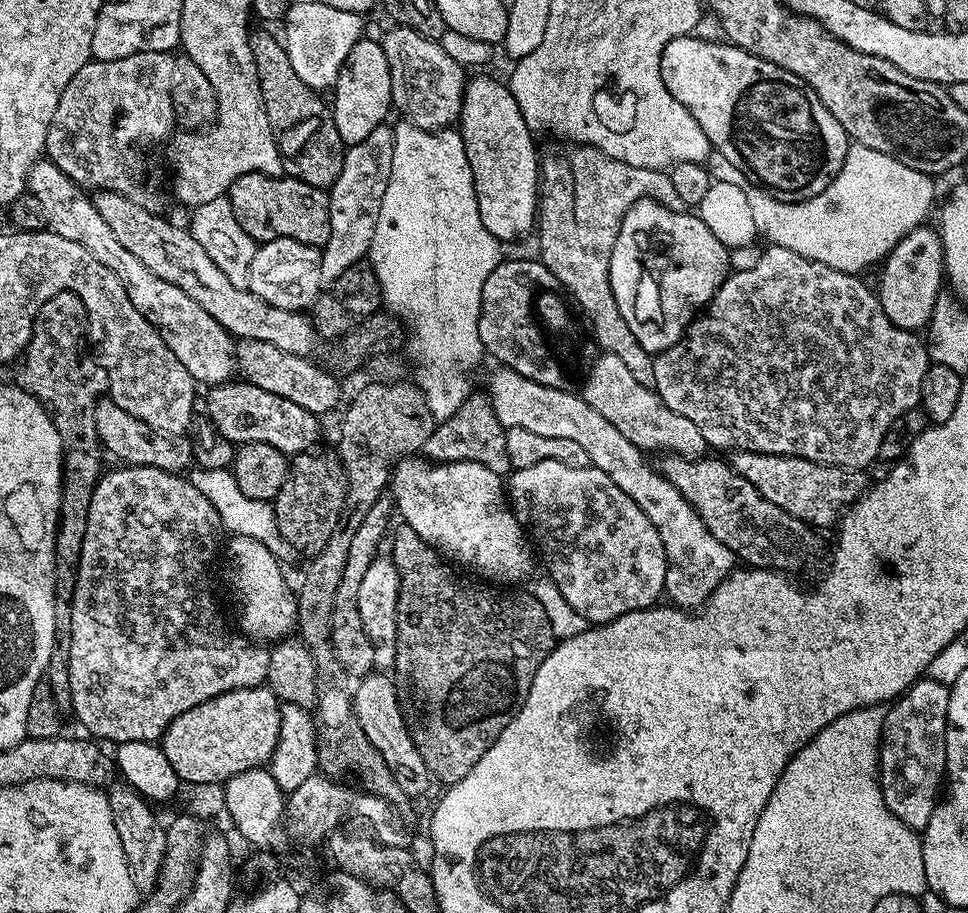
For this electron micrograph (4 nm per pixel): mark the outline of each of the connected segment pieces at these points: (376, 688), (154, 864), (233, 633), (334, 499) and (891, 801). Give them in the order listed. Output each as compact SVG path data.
M373 670L366 676L359 677L352 693L354 714L362 725L362 731L378 754L390 766L390 774L394 774L398 786L407 796L419 798L430 785L430 777L426 762L422 762L422 754L418 750L413 733L408 733L408 724L404 721L404 712L400 709L400 696L396 693L396 684L384 670Z
M120 782L107 789L108 806L114 818L114 830L122 842L124 857L128 863L128 879L134 882L137 893L147 894L156 889L158 874L162 870L162 858L166 858L165 825L156 821L153 808L143 796L127 783Z
M116 466L113 472L105 471L101 475L100 481L97 482L96 489L92 492L92 497L90 498L90 518L86 518L86 538L82 538L82 554L78 562L78 574L76 575L76 585L74 586L74 594L72 595L72 613L70 614L70 694L72 695L72 712L74 716L80 719L80 724L88 731L85 733L89 737L95 738L100 742L109 740L112 746L119 746L126 742L156 742L164 735L165 730L170 726L170 722L174 722L174 718L178 718L178 714L186 714L186 710L198 706L218 694L232 692L235 688L259 688L267 681L269 649L249 640L243 632L237 630L233 625L232 629L220 617L219 610L212 605L212 588L208 585L208 563L216 556L216 535L219 532L222 532L222 525L218 514L214 510L214 506L210 502L210 498L206 498L206 494L202 494L202 490L195 488L192 485L191 479L185 478L183 475L167 472L166 470L158 470L150 466L138 466L137 468Z
M320 451L301 452L291 457L286 482L282 482L282 490L278 490L274 501L282 538L293 553L305 552L308 558L318 555L322 546L330 542L330 534L334 534L334 526L338 526L342 514L348 485L339 455Z
M928 679L917 680L885 711L878 757L880 789L886 806L903 824L917 830L923 830L930 822L930 814L936 809L946 780L946 718L950 688L940 680Z

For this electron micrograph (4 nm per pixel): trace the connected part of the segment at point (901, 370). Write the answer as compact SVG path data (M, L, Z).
M768 246L760 253L760 261L751 268L751 270L742 270L741 272L729 271L727 278L722 282L722 286L718 286L718 290L714 294L714 298L709 304L704 305L702 311L689 324L684 336L674 346L670 346L666 350L655 353L653 359L654 366L654 391L660 400L666 406L670 406L670 410L674 410L678 414L682 414L682 418L690 418L690 422L694 422L694 426L698 426L698 430L702 430L702 438L705 445L716 448L728 448L739 450L742 452L761 452L762 454L778 454L779 456L801 456L807 460L813 460L819 464L836 464L840 468L854 468L857 470L867 469L867 464L879 457L880 447L882 446L882 438L886 434L886 430L890 430L890 426L894 422L894 418L898 418L902 414L906 414L906 410L917 407L920 402L920 391L922 390L922 378L926 374L928 365L928 350L923 339L919 340L916 332L907 332L898 326L894 326L894 322L890 322L890 318L886 318L886 314L880 305L880 297L875 291L872 292L866 285L860 281L859 275L851 272L843 272L842 270L834 270L830 266L826 266L822 262L814 262L810 258L802 258L802 254L798 254L794 250L786 250L785 248L777 248Z

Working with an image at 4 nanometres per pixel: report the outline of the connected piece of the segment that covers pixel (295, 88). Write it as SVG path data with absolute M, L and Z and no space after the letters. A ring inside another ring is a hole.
M253 31L248 37L248 45L254 56L266 118L270 118L284 175L293 176L295 180L315 188L331 189L338 174L342 174L346 151L345 142L338 134L338 126L334 126L331 107L320 97L323 95L317 89L306 86L306 82L294 74L294 66L290 66L290 58L277 37L275 40L268 32Z

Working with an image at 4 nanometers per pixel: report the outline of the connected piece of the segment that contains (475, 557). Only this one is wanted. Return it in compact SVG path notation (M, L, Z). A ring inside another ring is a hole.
M409 454L395 461L390 481L390 495L399 519L409 524L414 534L418 534L418 538L422 538L449 561L457 565L469 564L481 572L481 577L500 586L519 585L516 584L519 580L524 580L531 574L532 556L534 560L533 545L511 510L505 481L498 474L494 474L494 470L473 460L429 462L419 455Z

